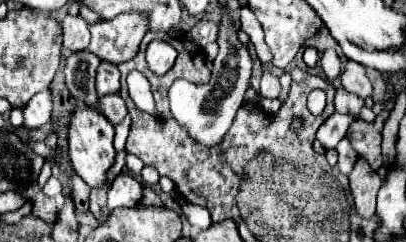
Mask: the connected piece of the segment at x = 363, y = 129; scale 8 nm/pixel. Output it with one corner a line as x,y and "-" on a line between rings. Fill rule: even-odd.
383,111
381,115
375,117
373,123
355,121
349,127
349,133
347,133
347,137
349,137
353,149
357,151
357,155
365,157
375,171
383,165
383,157
381,157
381,129
383,129
383,123
387,121
387,117
389,117
389,111

